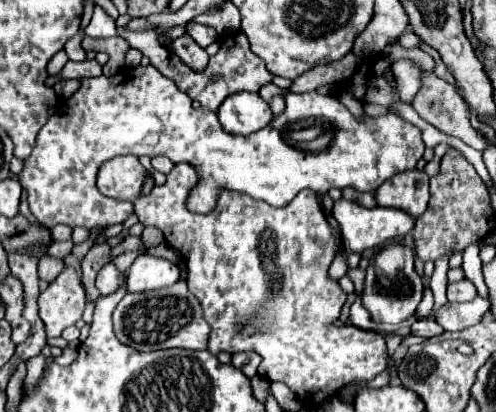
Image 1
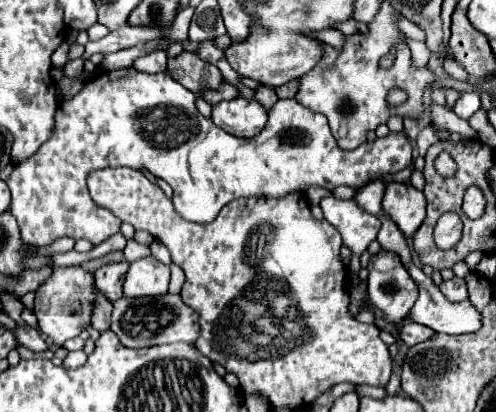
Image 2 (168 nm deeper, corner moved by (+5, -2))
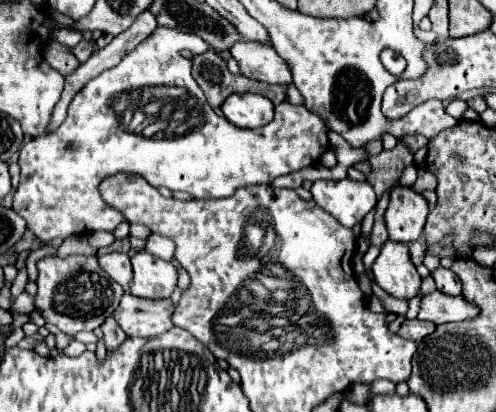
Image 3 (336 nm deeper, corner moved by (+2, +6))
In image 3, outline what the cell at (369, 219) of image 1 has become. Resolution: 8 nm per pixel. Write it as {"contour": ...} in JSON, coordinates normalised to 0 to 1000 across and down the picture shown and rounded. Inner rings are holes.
{"contour":[[[635,437],[627,471],[635,495],[663,515],[696,553],[724,544],[760,495],[752,451],[740,437]]]}

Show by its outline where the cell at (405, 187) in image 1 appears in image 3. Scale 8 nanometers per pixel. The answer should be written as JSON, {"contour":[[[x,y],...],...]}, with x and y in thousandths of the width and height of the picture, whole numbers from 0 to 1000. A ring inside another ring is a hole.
{"contour":[[[800,451],[788,466],[788,490],[776,519],[784,583],[792,587],[837,587],[853,568],[853,549],[865,519],[861,485],[833,456]]]}

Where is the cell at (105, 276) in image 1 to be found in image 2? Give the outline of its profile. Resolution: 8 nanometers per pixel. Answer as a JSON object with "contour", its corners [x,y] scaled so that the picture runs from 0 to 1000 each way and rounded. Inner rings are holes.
{"contour":[[[238,636],[238,641],[214,641],[206,650],[198,650],[190,660],[190,684],[194,699],[222,728],[238,728],[246,723],[246,684],[250,684],[250,665],[258,655],[258,636]]]}

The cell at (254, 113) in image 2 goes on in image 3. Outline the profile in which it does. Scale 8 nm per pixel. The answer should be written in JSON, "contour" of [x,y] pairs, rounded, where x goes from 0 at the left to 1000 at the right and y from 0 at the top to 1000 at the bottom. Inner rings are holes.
{"contour":[[[466,228],[446,267],[462,296],[486,311],[518,311],[550,291],[550,248],[522,228]]]}

